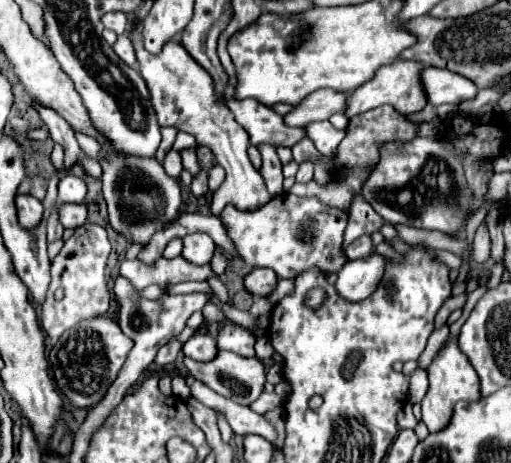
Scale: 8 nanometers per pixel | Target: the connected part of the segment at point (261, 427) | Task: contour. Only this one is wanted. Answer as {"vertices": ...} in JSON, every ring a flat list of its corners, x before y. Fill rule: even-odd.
{"vertices":[[186,373,184,379,186,379,186,385,190,387,192,397,194,397,196,401,200,401,202,405,208,405,208,407,212,407,214,411,222,413,236,435,256,433,256,435,266,437,272,445,276,445,278,431,274,429,274,425,272,425,264,415,258,415,258,413,254,413,250,407,238,405,238,403,234,403,232,399,226,399,226,397,218,395,216,391,210,391,210,387,206,387,202,381,194,379,190,373]]}

